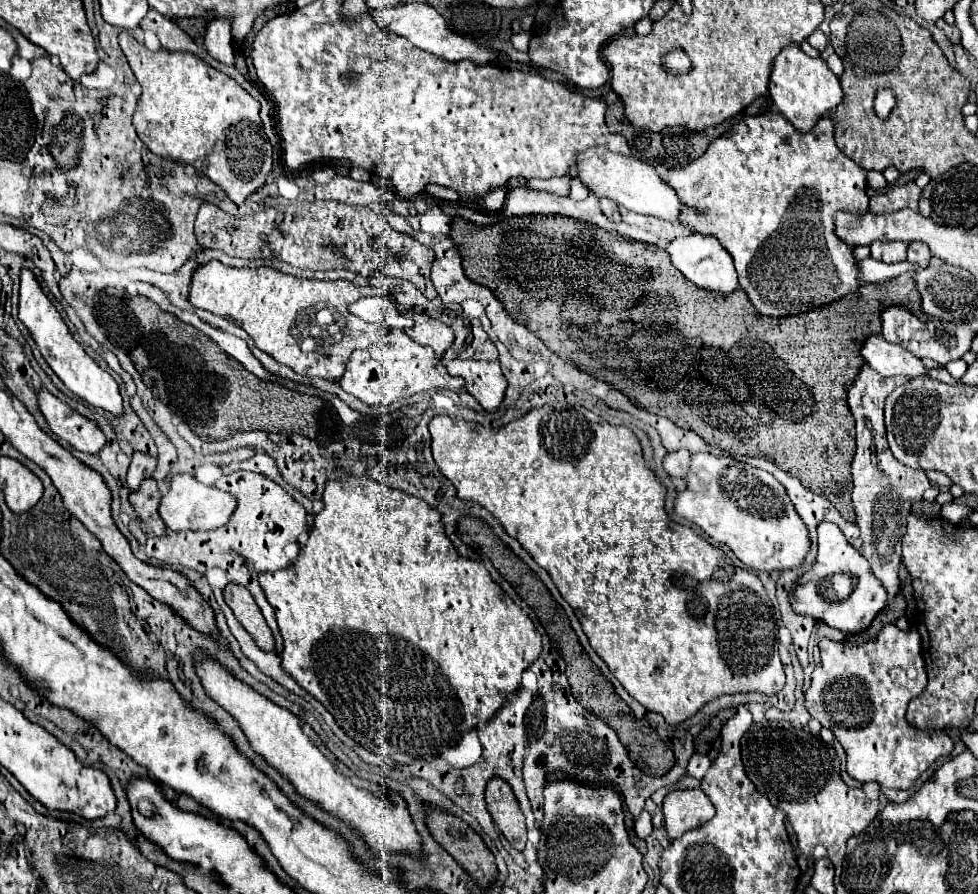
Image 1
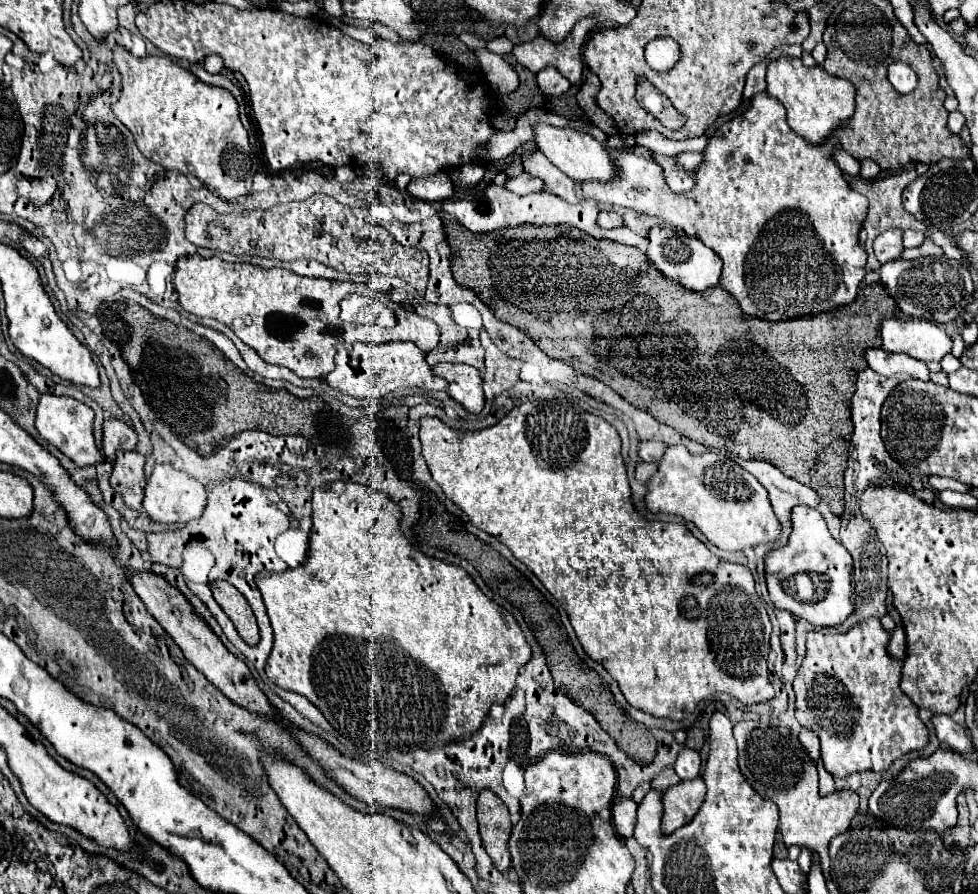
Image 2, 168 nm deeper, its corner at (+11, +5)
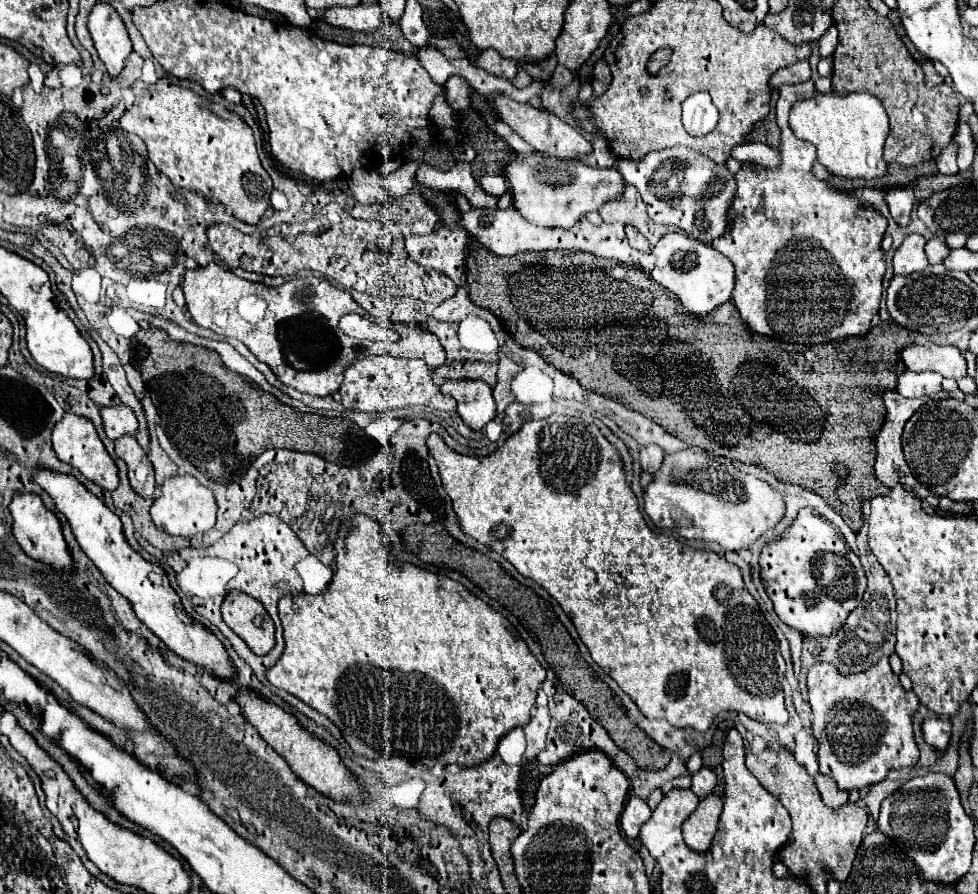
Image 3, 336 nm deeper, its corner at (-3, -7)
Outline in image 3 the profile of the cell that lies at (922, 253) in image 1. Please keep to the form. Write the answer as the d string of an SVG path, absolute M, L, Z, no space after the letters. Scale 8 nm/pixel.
M930 239L926 243L926 255L928 255L930 263L940 263L948 255L948 251L950 251L948 245L944 241L940 241L940 239Z

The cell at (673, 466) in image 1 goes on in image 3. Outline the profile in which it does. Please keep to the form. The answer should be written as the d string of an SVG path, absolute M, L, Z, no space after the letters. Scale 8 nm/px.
M648 445L644 449L640 449L640 461L642 461L642 469L646 473L656 473L660 471L662 467L662 461L664 461L664 449L660 449L658 445Z

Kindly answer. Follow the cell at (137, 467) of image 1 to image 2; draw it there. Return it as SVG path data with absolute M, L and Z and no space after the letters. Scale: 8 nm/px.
M106 419L102 425L102 451L108 459L116 457L116 451L134 451L136 449L136 431L120 421L120 419Z

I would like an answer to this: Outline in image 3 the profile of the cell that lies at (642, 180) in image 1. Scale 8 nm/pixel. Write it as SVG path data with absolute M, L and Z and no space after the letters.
M496 95L494 97L494 109L500 115L500 119L514 131L518 133L524 141L528 141L534 149L538 149L544 155L562 159L562 161L582 161L584 157L592 155L592 145L576 131L572 129L568 123L560 121L554 113L548 111L538 111L526 103L516 103L506 95Z

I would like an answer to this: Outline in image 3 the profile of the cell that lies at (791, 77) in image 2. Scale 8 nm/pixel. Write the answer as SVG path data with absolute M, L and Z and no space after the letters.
M814 91L808 99L798 99L790 111L790 129L798 139L810 141L816 147L818 161L840 177L864 177L878 179L886 175L886 163L882 159L884 141L888 137L886 111L872 93L820 93Z

